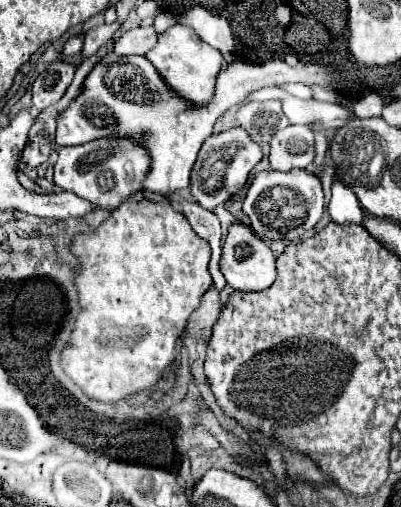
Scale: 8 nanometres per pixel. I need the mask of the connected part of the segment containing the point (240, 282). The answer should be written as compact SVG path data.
M242 224L230 226L230 232L228 232L226 242L224 242L220 270L222 270L224 278L226 278L226 282L234 290L252 292L252 290L266 290L268 286L272 286L272 282L276 278L274 262L276 262L276 258L274 258L272 250L248 226L242 226Z

